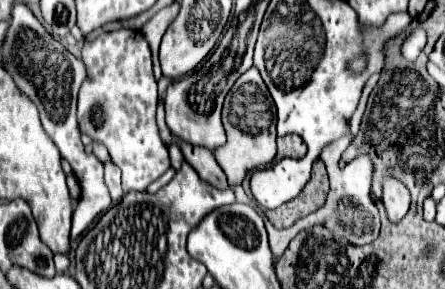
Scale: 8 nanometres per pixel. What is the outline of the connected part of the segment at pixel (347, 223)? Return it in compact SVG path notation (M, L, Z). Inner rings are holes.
M352 132L344 138L332 142L324 148L320 155L325 163L330 183L326 204L320 210L312 212L310 216L300 218L294 226L290 226L286 230L274 228L271 222L265 218L264 223L268 233L268 240L270 240L270 250L276 258L280 258L284 254L284 250L288 248L288 244L300 230L310 230L316 224L326 226L336 236L342 236L342 238L350 240L356 246L370 244L378 238L378 234L380 234L380 212L378 212L378 206L374 204L374 200L370 198L370 186L372 186L372 160L370 160L370 156L360 154L358 158L354 158L344 168L340 169L338 166L340 156L354 138L353 134L356 136L356 132Z

